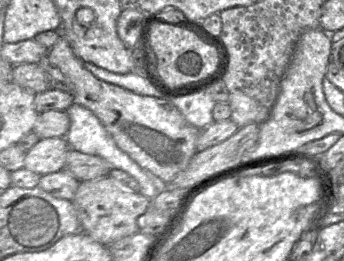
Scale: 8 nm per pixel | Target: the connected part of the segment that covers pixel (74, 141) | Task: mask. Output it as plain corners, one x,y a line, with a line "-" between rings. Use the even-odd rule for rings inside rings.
74,102
66,112
70,117
70,128
65,139
71,149
103,158
113,169
123,170
133,176
139,183
140,194
146,196
150,200
156,197
161,190
161,184
159,181
116,145
114,139
91,110

